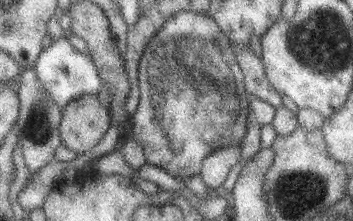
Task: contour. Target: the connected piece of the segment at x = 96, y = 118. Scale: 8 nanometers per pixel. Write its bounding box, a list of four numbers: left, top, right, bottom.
[59,95,109,155]

